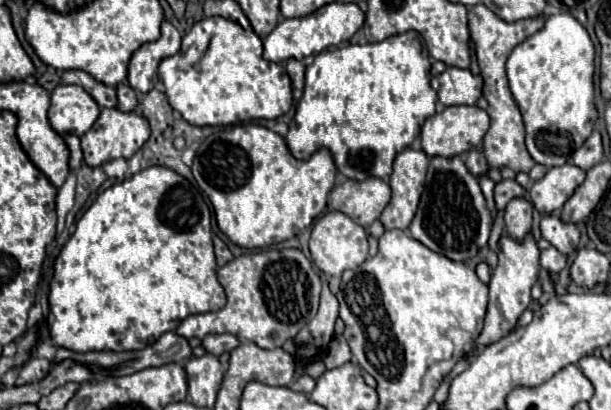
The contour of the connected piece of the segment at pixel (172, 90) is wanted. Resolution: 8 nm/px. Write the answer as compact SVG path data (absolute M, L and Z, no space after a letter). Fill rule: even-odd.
M211 16L211 18L205 18L201 22L195 22L191 32L183 36L183 44L181 44L181 50L175 54L175 56L167 56L161 60L159 64L159 78L163 80L165 84L165 94L169 98L169 104L193 126L231 126L231 124L243 124L247 120L259 120L259 118L265 118L265 120L273 120L273 118L279 118L281 114L289 112L293 104L292 83L287 76L287 70L281 66L281 64L275 64L275 62L267 62L262 56L263 54L263 42L254 31L247 32L243 30L239 24L235 24L233 20L227 20L227 18L221 18L221 16Z

